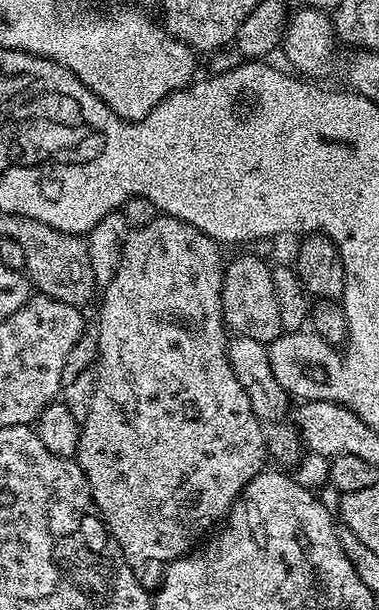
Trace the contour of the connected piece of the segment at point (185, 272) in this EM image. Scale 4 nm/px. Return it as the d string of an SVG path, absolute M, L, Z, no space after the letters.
M158 214L152 222L135 227L129 233L123 244L119 266L101 293L102 305L98 308L98 329L96 329L100 346L98 377L96 390L92 394L92 406L88 409L88 418L81 421L82 433L76 459L84 470L86 481L90 484L90 493L94 505L98 508L99 516L106 523L106 529L110 531L114 541L120 546L124 562L130 560L128 570L132 570L134 577L147 590L157 589L167 564L191 551L207 535L205 532L229 513L230 507L234 505L234 499L242 493L244 486L248 486L248 482L252 482L252 478L256 478L258 473L267 467L268 453L264 425L256 418L252 402L248 394L244 394L244 386L236 382L236 374L232 374L226 349L228 329L222 319L224 259L222 260L221 251L223 252L223 249L218 241L196 230L196 226L178 220L175 216Z

